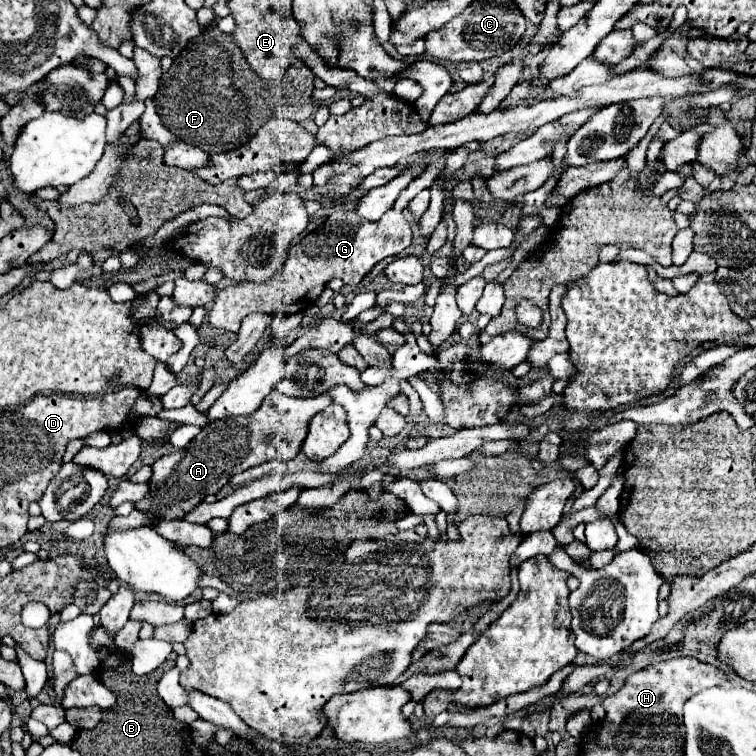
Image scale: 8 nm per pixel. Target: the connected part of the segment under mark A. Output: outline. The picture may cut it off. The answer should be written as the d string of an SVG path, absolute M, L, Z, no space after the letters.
M272 389L256 413L212 421L184 449L160 457L152 465L152 475L148 479L150 489L146 497L136 501L134 507L142 513L154 515L152 521L146 521L148 527L156 525L160 519L184 519L186 513L200 505L206 495L216 495L222 487L226 487L232 475L270 459L294 459L302 449L304 437L308 435L310 419L328 405L332 405L332 397L328 393L312 399L298 399L286 397Z

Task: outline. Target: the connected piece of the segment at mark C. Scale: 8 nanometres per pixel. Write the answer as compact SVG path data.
M476 1L468 5L460 15L456 15L448 25L434 31L426 39L426 53L438 61L484 61L490 57L496 57L504 51L508 51L512 45L516 45L526 31L526 19L516 9L514 3L508 7L502 7L500 3L490 1Z

